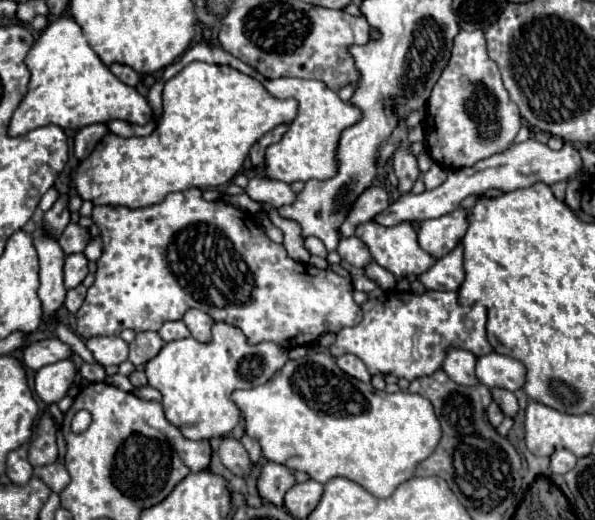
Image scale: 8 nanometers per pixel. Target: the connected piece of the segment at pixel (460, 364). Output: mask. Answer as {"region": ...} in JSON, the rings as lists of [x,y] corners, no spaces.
{"region":[[[451,348],[443,362],[443,370],[453,382],[457,382],[461,386],[477,386],[479,380],[475,376],[475,362],[477,362],[477,358],[471,352]]]}

